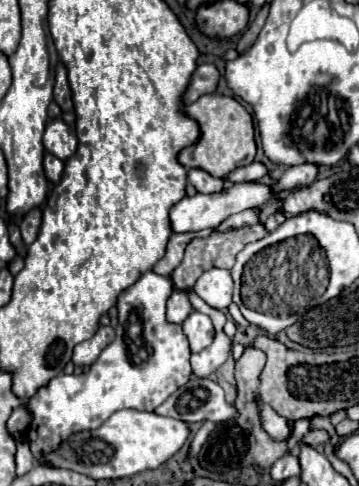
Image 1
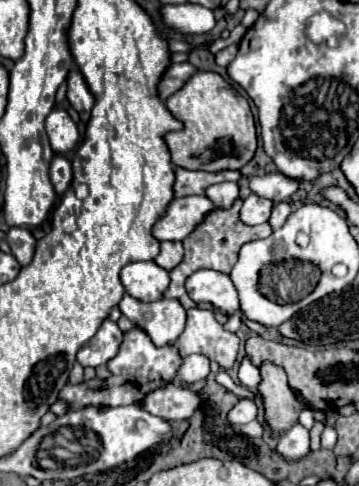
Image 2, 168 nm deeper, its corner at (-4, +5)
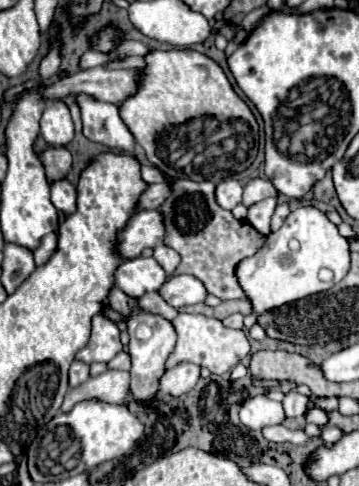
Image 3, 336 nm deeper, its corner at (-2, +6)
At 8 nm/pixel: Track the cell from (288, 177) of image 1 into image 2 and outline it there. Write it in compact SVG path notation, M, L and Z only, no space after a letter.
M280 172L274 174L266 174L266 176L256 176L250 178L250 190L262 198L272 200L274 204L288 200L296 190L298 190L300 182L298 180L290 180L286 176L282 176Z

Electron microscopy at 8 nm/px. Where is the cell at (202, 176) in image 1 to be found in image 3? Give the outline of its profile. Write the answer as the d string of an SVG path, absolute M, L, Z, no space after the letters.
M224 179L216 185L216 201L222 209L234 209L242 201L242 185L236 179Z

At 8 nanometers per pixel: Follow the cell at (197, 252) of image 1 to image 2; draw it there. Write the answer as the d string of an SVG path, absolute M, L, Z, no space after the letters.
M234 204L228 210L214 208L212 212L208 212L204 216L204 222L200 222L200 226L196 226L196 230L192 230L192 234L188 234L188 238L182 240L182 244L184 244L184 260L174 270L170 270L170 286L164 292L164 298L176 298L182 304L186 300L186 290L184 290L186 272L196 272L196 270L202 270L202 268L211 268L218 272L224 272L224 274L230 274L232 266L238 260L238 250L246 242L268 238L270 234L272 234L270 224L246 226L244 222L240 222L238 204Z

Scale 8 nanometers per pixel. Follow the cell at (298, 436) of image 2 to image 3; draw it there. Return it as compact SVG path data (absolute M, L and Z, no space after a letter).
M286 393L282 405L284 405L284 413L286 413L286 419L294 419L294 417L302 417L304 411L306 411L306 403L308 399L300 393Z

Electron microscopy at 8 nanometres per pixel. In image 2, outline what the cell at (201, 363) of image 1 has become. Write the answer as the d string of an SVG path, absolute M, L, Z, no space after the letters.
M192 354L180 362L180 370L176 370L174 384L194 384L204 380L210 374L210 360L202 354Z

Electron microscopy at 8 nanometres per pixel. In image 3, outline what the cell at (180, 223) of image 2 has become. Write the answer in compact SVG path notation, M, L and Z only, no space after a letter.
M158 209L138 211L130 217L130 225L122 233L118 233L118 249L124 259L134 259L146 247L156 247L164 241L166 227L164 215Z

